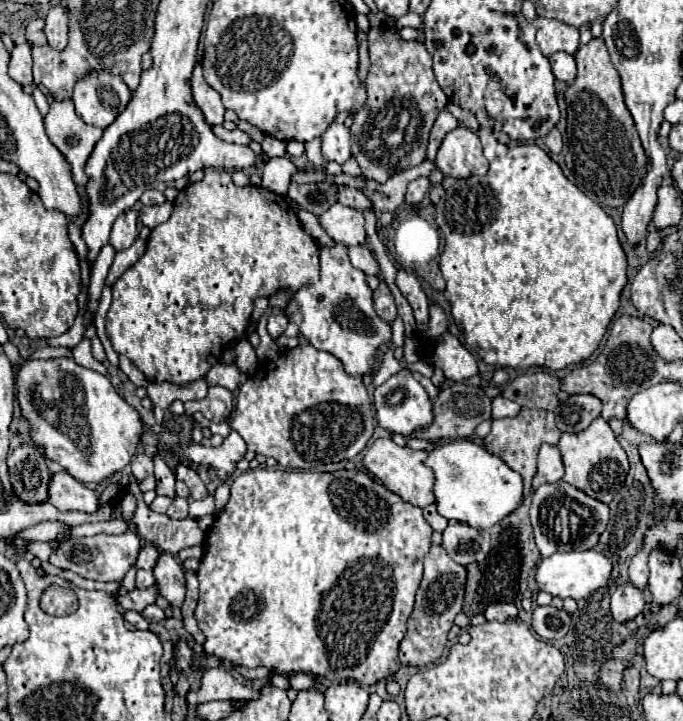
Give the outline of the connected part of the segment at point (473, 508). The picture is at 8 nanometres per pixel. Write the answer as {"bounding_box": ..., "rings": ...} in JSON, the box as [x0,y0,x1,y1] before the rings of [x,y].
{"bounding_box":[423,439,523,529],"rings":[[[471,439],[437,443],[433,449],[427,451],[427,459],[423,463],[435,475],[435,483],[433,483],[435,505],[437,505],[437,513],[443,515],[445,519],[455,519],[455,521],[461,521],[461,523],[469,523],[471,527],[489,529],[489,527],[499,523],[503,517],[507,517],[511,511],[515,511],[523,503],[521,475],[515,473],[499,455],[489,453],[483,445],[477,445]]]}

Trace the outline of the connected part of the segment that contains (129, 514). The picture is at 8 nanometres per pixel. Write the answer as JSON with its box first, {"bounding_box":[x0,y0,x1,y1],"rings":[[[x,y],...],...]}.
{"bounding_box":[120,493,137,520],"rings":[[[127,493],[120,502],[122,507],[122,518],[125,520],[130,520],[133,517],[133,513],[137,507],[137,499],[131,494]]]}

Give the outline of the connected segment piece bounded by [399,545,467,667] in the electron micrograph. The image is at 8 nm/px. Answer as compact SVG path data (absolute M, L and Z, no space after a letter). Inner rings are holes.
M431 545L425 557L425 573L423 573L421 587L417 591L415 609L407 621L407 635L401 641L399 659L403 665L425 667L441 657L447 643L447 633L453 627L453 619L461 611L465 577L467 577L465 567L461 567L459 563L453 563L453 559L445 555L445 549L441 545Z

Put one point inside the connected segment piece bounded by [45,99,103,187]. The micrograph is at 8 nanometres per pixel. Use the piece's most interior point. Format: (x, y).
(75, 139)

